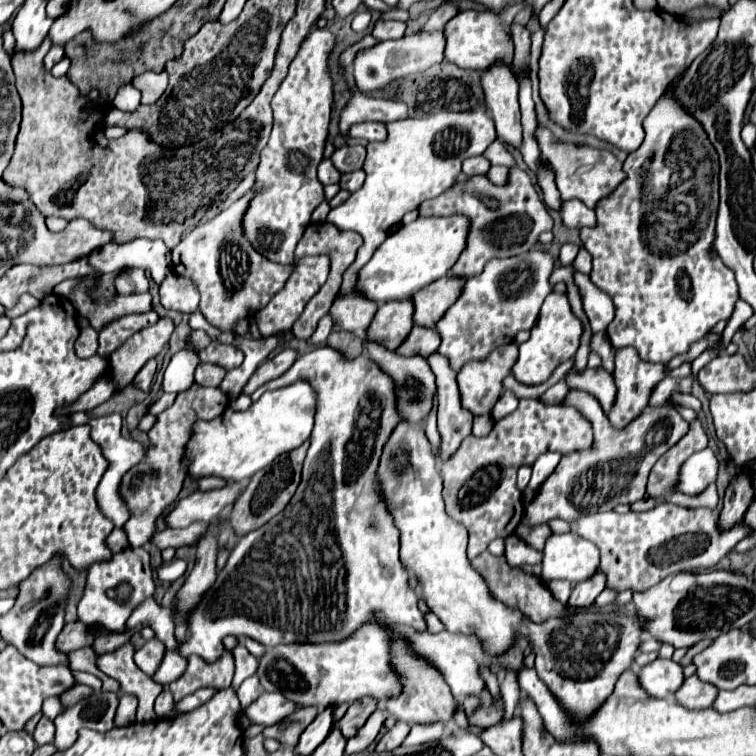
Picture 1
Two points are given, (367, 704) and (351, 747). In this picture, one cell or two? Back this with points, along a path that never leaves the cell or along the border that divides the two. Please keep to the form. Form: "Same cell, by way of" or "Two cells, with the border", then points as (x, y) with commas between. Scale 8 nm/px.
Two cells, with the border (347, 740), (356, 735), (378, 707)

